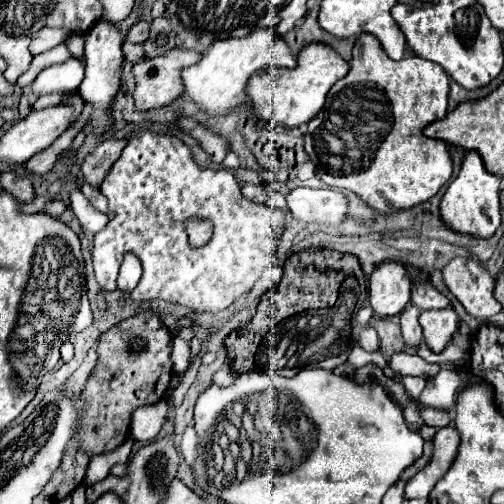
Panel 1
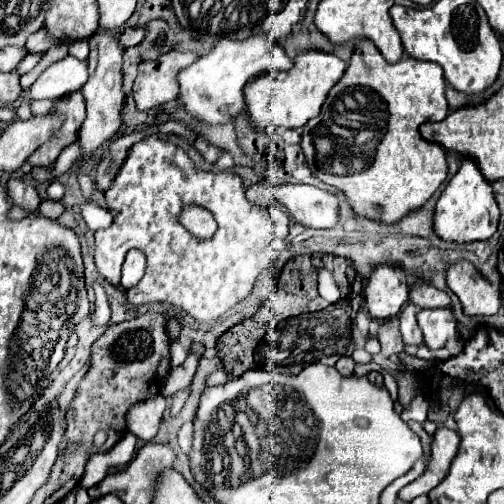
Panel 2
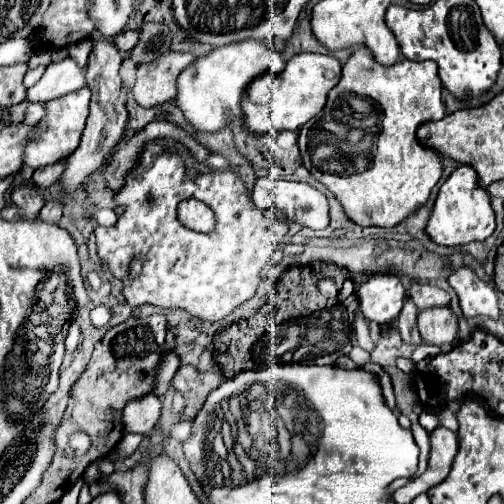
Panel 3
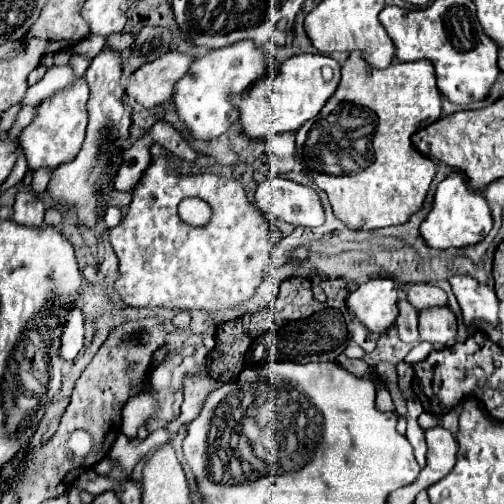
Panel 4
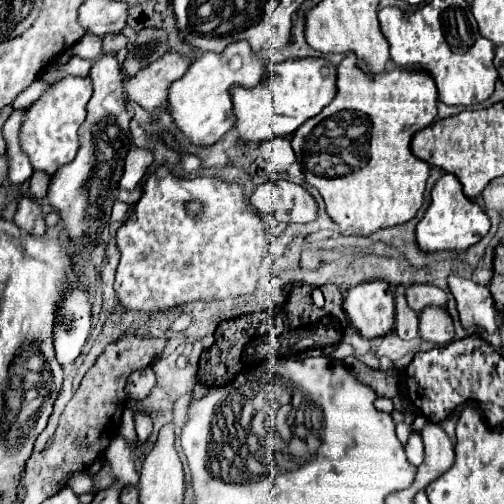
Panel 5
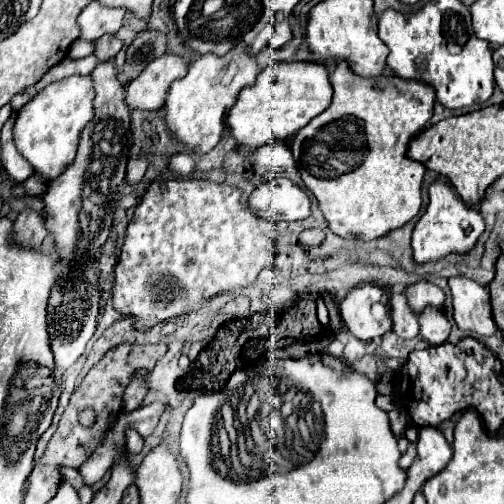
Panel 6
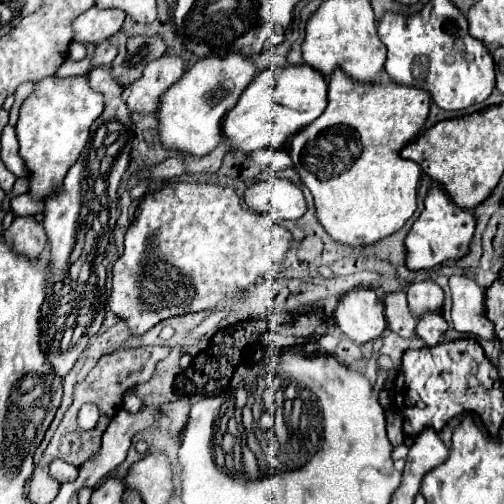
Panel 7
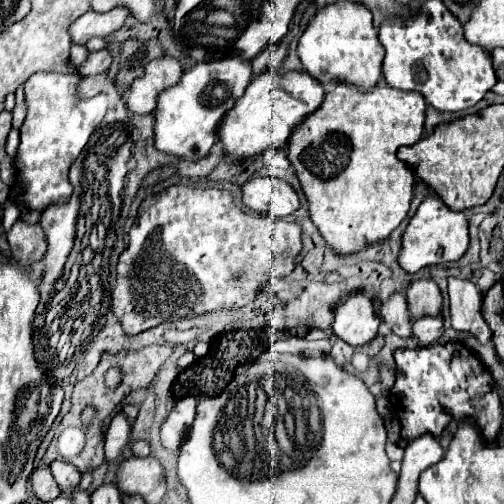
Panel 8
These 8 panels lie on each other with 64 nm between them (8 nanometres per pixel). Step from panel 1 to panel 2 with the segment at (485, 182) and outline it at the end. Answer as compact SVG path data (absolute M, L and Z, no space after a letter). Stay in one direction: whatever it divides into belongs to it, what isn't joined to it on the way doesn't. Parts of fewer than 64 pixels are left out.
M464 158L460 170L448 182L440 200L436 202L436 214L434 214L436 234L444 240L454 240L460 244L474 240L488 240L498 228L498 218L500 210L492 182L484 178L484 174L480 172L478 164L472 158Z

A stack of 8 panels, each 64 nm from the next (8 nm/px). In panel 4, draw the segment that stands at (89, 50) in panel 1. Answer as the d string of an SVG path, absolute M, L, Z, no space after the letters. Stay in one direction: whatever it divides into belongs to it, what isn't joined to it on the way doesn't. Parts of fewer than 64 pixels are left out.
M104 48L98 56L92 58L92 64L84 76L90 86L90 100L88 100L90 120L86 128L86 140L74 160L54 170L54 176L48 184L50 196L60 204L78 206L76 212L80 220L88 226L94 226L96 216L102 216L100 206L104 206L104 198L100 196L98 190L112 186L112 178L122 162L122 150L130 128L130 110L126 110L124 106L124 90L120 88L120 72L122 72L120 62L122 62L120 54L112 48Z

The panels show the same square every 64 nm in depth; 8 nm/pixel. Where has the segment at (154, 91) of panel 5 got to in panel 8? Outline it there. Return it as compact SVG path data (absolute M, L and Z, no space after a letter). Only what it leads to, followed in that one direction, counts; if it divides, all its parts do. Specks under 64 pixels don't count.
M160 56L144 68L144 76L134 80L126 106L132 114L152 114L156 110L156 98L162 90L178 84L182 78L182 66L174 56Z

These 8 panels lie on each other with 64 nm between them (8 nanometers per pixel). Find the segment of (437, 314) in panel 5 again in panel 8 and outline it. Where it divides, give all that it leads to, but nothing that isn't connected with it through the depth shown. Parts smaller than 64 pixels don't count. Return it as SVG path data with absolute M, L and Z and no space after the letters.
M432 316L418 318L414 322L412 332L418 338L420 346L430 346L430 344L434 344L442 336L442 332L444 332L444 320L440 316L436 316L436 318L432 318Z

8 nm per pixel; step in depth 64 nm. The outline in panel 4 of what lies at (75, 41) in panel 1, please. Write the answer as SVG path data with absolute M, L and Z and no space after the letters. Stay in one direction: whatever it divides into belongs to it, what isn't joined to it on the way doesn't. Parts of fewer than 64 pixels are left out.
M74 52L70 58L69 64L73 67L76 76L83 77L90 65L90 61L84 54L76 54L76 52Z

